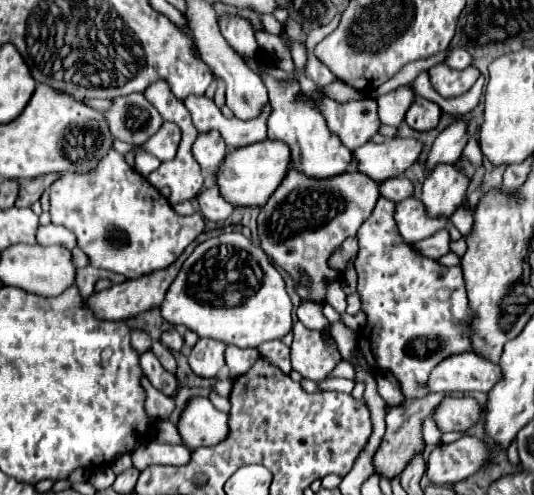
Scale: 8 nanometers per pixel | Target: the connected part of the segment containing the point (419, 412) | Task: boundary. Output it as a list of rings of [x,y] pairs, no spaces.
[[[436,392],[436,394],[428,394],[428,398],[412,398],[412,400],[404,400],[398,406],[390,406],[388,414],[386,414],[386,434],[384,440],[374,456],[374,464],[380,476],[384,478],[394,478],[398,476],[404,466],[408,466],[408,458],[412,458],[412,454],[416,454],[416,450],[424,450],[426,442],[422,438],[422,424],[426,418],[432,416],[432,410],[436,410],[436,404],[440,404],[444,400],[444,392]]]

